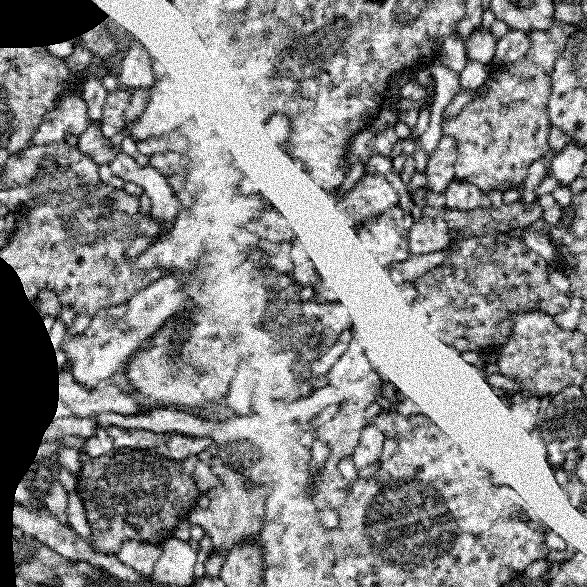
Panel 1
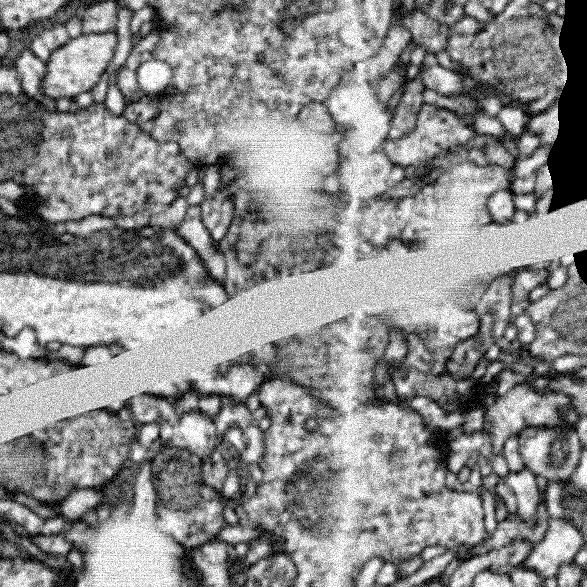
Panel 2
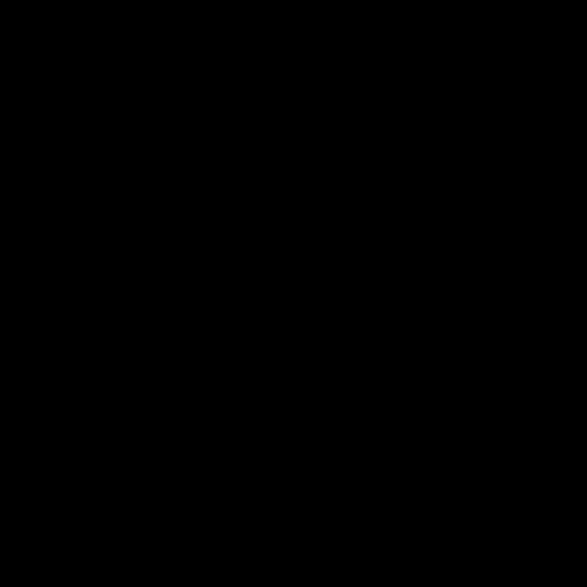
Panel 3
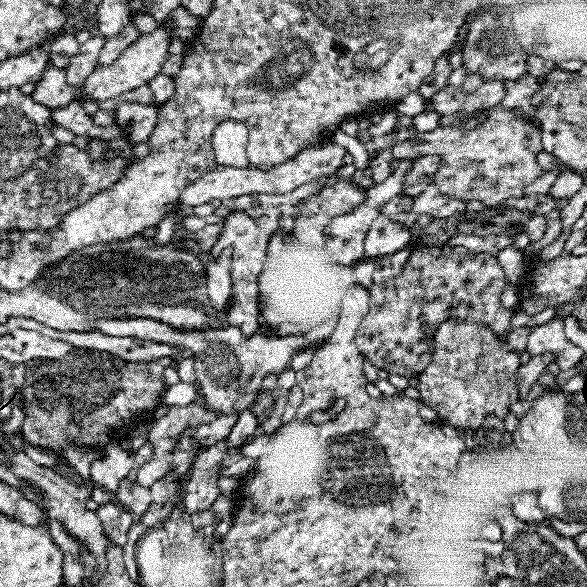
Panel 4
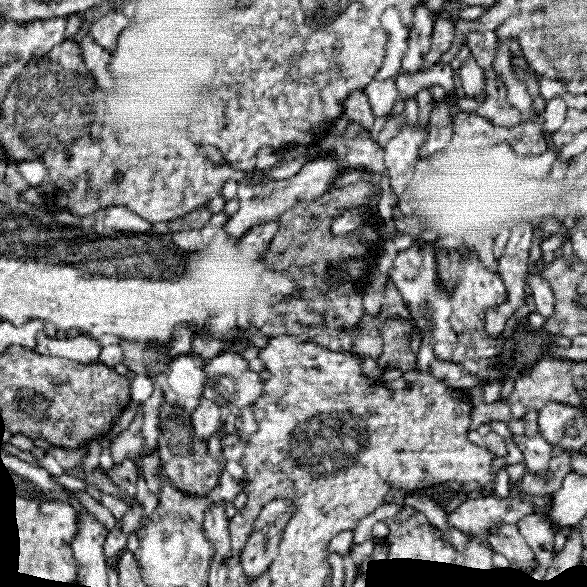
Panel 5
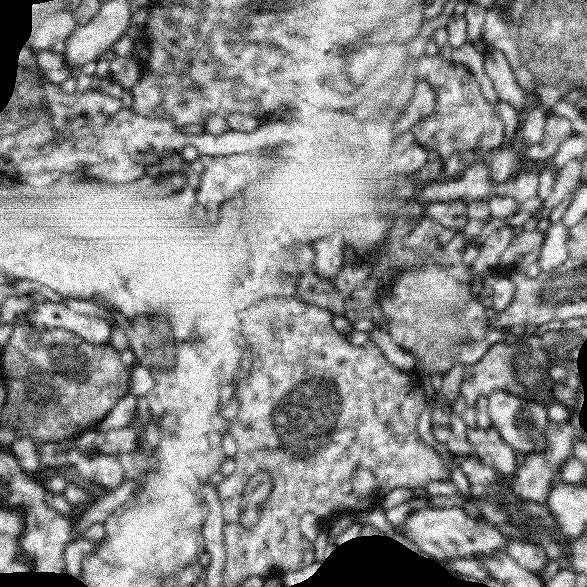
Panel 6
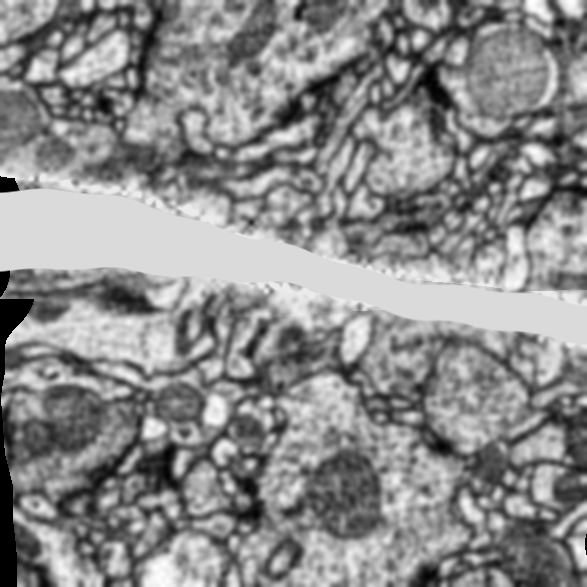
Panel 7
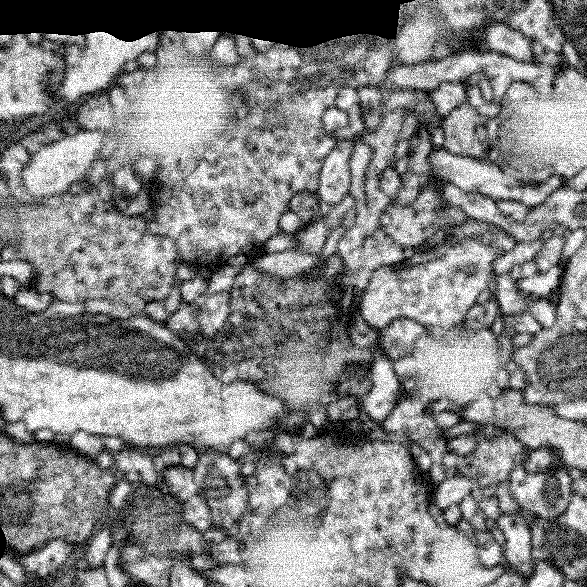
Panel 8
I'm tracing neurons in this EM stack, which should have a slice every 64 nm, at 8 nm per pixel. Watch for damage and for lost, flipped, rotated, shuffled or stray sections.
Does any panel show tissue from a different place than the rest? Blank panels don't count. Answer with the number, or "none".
none

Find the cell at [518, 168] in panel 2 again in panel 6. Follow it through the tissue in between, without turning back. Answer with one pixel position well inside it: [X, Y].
[573, 148]

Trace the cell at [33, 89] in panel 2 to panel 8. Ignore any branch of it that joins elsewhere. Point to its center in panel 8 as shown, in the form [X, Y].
[14, 157]

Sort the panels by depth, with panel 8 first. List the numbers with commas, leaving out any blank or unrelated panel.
8, 2, 5, 6, 7, 4, 1

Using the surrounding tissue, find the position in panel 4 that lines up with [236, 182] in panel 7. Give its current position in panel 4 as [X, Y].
[271, 198]

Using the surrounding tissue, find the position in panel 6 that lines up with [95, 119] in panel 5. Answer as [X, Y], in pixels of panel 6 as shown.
[44, 108]

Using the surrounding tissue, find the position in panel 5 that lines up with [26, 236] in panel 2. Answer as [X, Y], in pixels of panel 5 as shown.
[46, 222]

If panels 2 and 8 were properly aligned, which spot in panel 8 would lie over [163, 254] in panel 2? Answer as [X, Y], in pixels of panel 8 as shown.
[157, 350]

